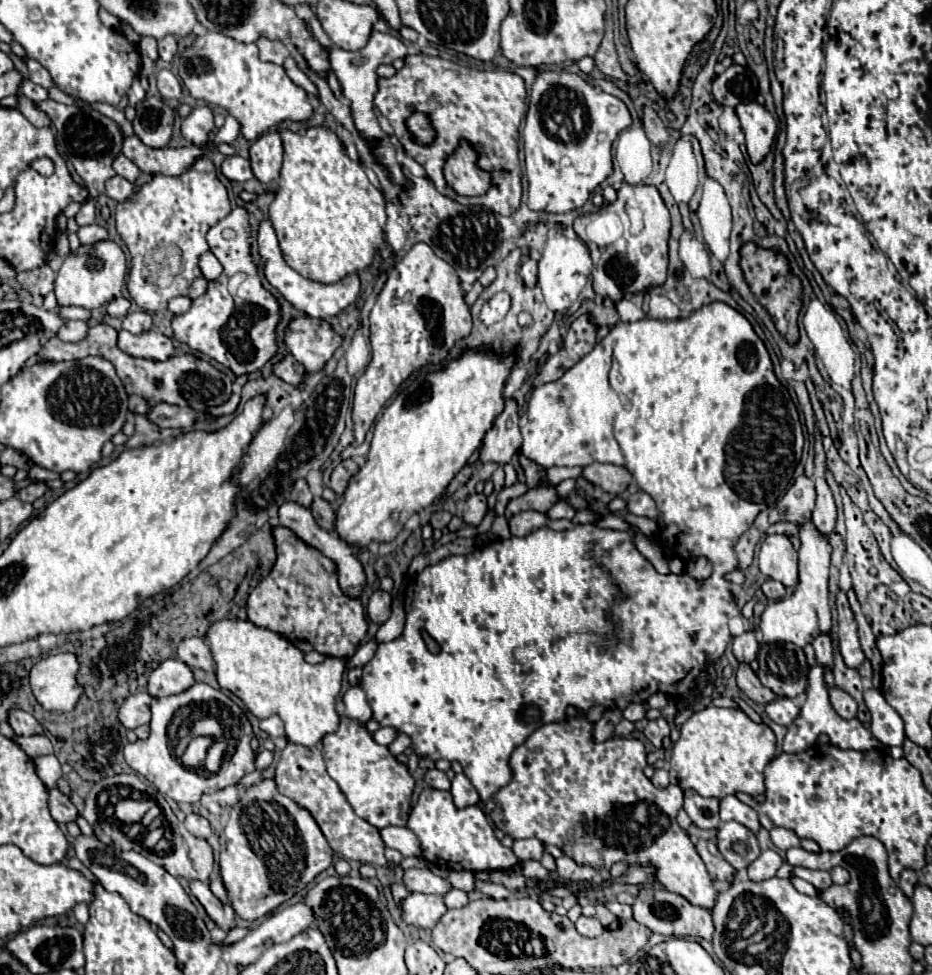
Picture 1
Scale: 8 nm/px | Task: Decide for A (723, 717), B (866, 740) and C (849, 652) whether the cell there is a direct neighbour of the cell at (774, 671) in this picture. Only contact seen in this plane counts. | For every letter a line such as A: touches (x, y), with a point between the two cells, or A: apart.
A: apart
B: touches (806, 681)
C: apart

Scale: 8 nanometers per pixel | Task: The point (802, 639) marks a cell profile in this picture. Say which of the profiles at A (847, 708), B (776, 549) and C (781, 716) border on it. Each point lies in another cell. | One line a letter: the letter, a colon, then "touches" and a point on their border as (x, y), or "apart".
A: apart
B: touches (798, 570)
C: apart

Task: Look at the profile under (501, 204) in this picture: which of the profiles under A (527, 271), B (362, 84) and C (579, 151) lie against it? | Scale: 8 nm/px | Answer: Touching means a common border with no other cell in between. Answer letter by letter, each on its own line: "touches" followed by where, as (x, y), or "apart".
A: apart
B: touches (376, 92)
C: touches (525, 113)

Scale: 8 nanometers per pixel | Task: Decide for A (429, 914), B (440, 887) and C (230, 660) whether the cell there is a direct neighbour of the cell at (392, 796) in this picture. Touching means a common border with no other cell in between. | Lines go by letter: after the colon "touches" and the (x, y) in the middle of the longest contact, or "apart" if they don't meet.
A: apart
B: apart
C: touches (331, 732)

